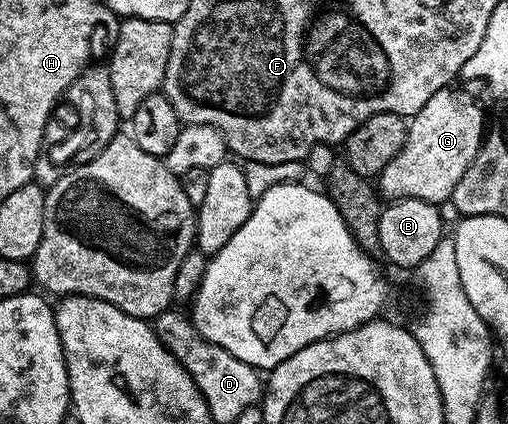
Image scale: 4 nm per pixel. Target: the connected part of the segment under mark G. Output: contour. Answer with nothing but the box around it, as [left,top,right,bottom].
[376,89,488,204]

